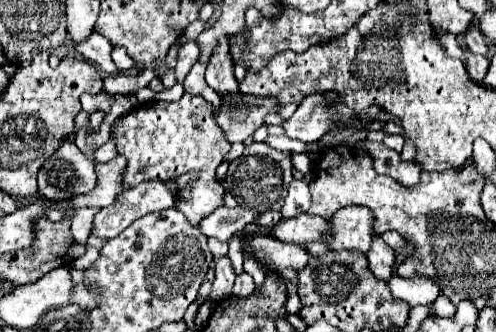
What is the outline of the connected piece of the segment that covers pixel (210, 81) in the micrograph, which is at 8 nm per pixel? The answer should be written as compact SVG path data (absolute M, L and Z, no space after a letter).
M227 37L219 39L219 43L211 55L205 77L207 77L207 85L213 89L219 89L223 93L239 91L239 83L233 75L233 59L229 57L229 39Z

